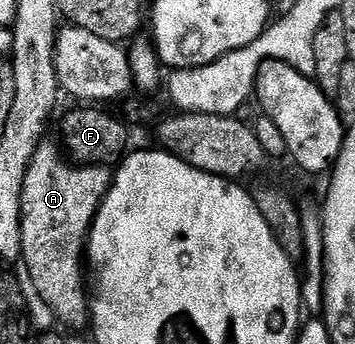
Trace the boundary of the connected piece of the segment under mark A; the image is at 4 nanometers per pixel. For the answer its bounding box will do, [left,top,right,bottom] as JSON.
[19,140,113,327]

